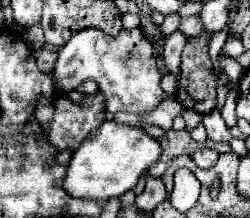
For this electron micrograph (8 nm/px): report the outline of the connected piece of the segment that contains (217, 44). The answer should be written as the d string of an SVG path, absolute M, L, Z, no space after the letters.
M228 30L215 32L212 34L210 42L208 44L209 47L208 53L210 59L212 60L212 65L216 67L219 73L223 73L223 68L221 67L218 61L218 55L222 50L227 37L228 37Z

